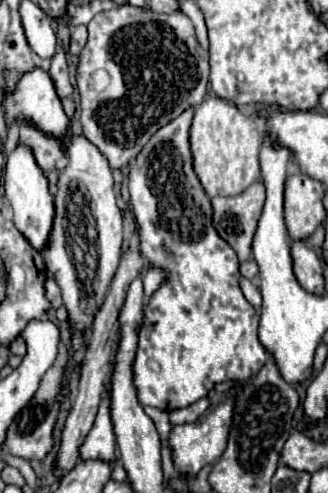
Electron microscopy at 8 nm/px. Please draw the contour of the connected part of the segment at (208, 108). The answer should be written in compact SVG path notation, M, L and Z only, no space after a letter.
M208 98L196 108L190 128L190 146L194 156L194 170L210 198L238 196L250 184L260 180L258 152L262 144L262 134L264 128L258 122L254 130L254 120L222 98Z

